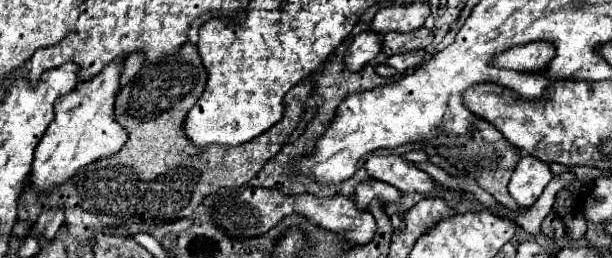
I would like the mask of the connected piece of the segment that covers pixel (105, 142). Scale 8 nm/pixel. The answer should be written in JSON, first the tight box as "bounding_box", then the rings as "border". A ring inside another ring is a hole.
{"bounding_box":[30,58,128,194],"border":[[[116,58],[104,68],[102,74],[96,74],[96,78],[80,82],[72,92],[56,100],[56,116],[46,128],[46,134],[42,136],[36,148],[30,172],[32,186],[38,194],[70,180],[82,166],[116,154],[126,144],[128,132],[114,120],[114,102],[120,88],[122,68],[124,58]]]}

